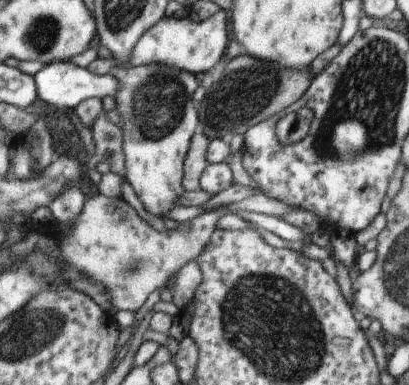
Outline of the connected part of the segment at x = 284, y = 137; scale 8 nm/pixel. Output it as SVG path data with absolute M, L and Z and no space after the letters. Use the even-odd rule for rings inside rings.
M299 108L294 112L289 112L285 117L279 119L275 127L277 141L283 145L293 145L299 143L307 137L313 121L313 113L307 108Z

